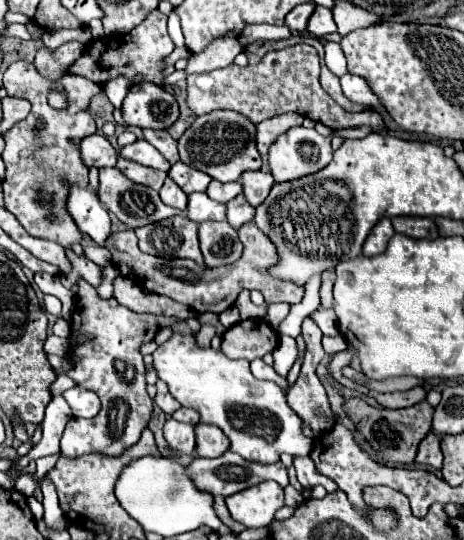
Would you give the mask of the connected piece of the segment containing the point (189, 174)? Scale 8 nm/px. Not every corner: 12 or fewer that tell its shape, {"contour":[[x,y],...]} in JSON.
{"contour":[[182,162],[168,176],[186,192],[206,192],[210,176]]}

